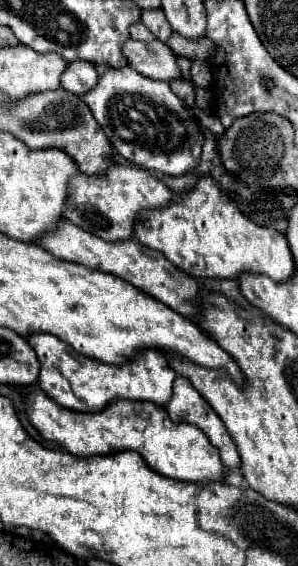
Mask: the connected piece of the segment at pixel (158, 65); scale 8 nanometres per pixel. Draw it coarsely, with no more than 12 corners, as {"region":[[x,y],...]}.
{"region":[[129,39],[123,57],[151,79],[181,79],[177,57],[159,39]]}

